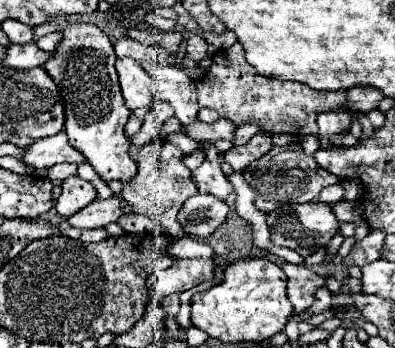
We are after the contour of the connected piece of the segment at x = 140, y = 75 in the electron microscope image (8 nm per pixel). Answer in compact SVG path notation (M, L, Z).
M121 57L115 63L121 83L121 93L125 97L127 107L133 111L137 107L147 107L153 103L151 91L151 75L139 67L137 61L129 57Z

